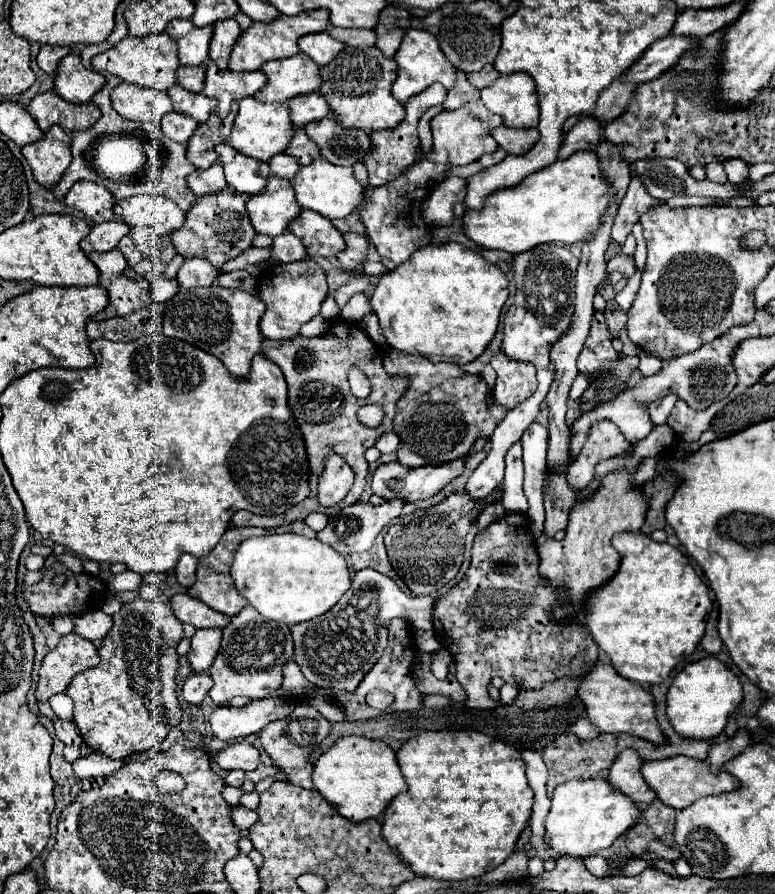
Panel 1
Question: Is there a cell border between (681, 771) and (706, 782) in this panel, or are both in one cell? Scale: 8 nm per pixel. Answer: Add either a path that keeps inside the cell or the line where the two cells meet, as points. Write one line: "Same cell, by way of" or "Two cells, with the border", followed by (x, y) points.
Same cell, by way of (696, 770)

